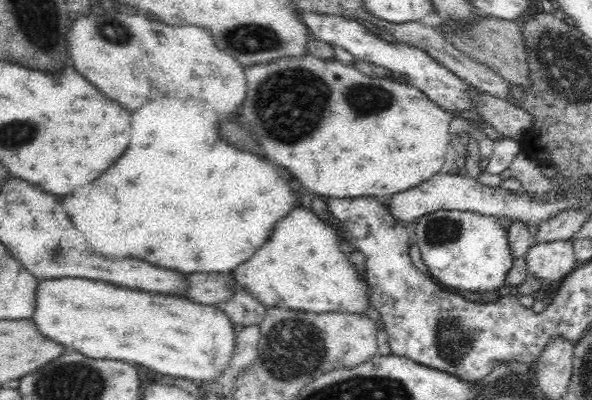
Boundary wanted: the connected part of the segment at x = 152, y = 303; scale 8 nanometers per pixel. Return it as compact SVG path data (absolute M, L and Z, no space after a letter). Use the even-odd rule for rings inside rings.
M84 278L42 281L37 290L38 304L32 318L40 334L62 346L72 346L88 358L140 364L158 374L199 384L221 377L233 357L237 332L217 306L124 290Z

